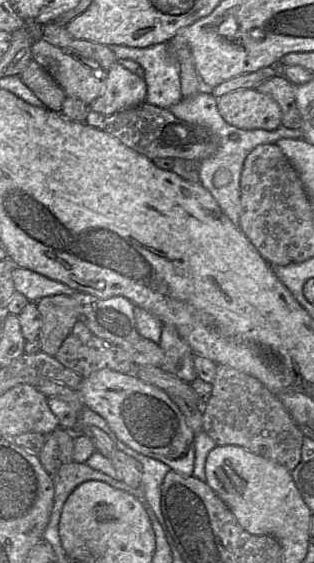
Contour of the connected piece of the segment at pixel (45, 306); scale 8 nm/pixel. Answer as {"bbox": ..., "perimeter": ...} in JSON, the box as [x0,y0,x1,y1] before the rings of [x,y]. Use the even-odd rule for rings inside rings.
{"bbox":[36,294,78,356],"perimeter":[[[59,294],[43,297],[36,305],[41,317],[40,351],[54,356],[78,320],[75,304],[71,296]]]}

